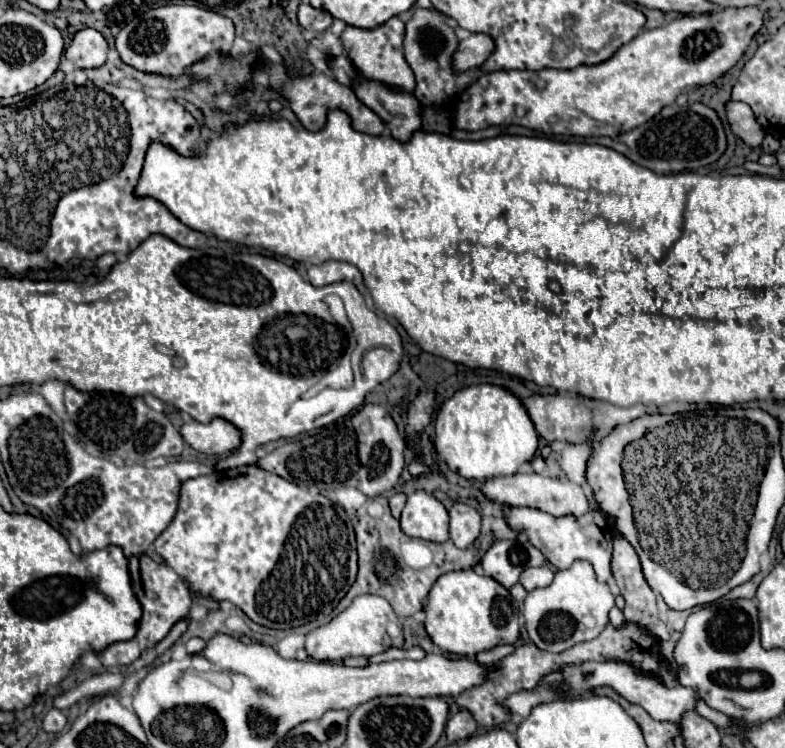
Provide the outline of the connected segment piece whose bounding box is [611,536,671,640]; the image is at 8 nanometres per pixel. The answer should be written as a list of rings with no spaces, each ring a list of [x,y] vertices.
[[[617,536],[613,540],[613,560],[611,560],[611,566],[613,566],[613,576],[615,576],[615,580],[617,580],[619,588],[621,588],[621,596],[625,598],[625,610],[623,610],[625,612],[625,620],[639,624],[641,628],[645,628],[649,634],[657,636],[659,640],[669,640],[671,634],[669,634],[665,622],[661,622],[659,616],[657,616],[655,594],[653,594],[653,590],[649,588],[649,584],[643,578],[639,556],[637,556],[633,546],[623,536]]]

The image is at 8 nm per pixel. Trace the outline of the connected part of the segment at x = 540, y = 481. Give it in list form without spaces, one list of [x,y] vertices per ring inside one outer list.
[[[513,474],[513,476],[497,476],[489,478],[481,484],[481,492],[485,498],[489,498],[495,504],[509,504],[509,506],[527,506],[527,508],[539,508],[551,516],[581,516],[589,510],[589,500],[579,484],[563,482],[559,478],[539,476],[539,474]]]

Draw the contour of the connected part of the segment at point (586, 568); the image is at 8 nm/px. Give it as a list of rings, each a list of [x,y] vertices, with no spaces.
[[[577,560],[567,570],[557,570],[549,586],[529,592],[523,600],[525,628],[531,642],[547,652],[563,652],[579,642],[593,640],[609,622],[607,614],[615,606],[615,598],[607,584],[597,582],[589,562]]]

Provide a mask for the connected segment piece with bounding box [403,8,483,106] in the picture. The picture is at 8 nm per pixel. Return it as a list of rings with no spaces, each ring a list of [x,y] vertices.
[[[417,8],[413,16],[405,22],[405,60],[411,66],[415,74],[415,90],[413,96],[423,104],[443,104],[445,100],[457,98],[467,86],[471,86],[483,72],[481,68],[457,72],[453,68],[453,54],[457,50],[457,34],[455,34],[455,24],[435,8]]]

